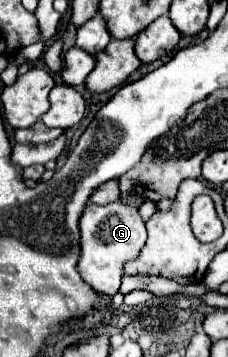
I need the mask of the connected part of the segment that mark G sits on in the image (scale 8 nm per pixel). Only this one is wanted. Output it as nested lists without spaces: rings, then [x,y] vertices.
[[[137,195],[129,197],[127,201],[117,199],[107,205],[97,205],[97,203],[87,203],[83,217],[81,217],[81,257],[79,257],[79,273],[87,283],[103,295],[113,297],[119,291],[123,265],[129,263],[131,259],[137,259],[139,251],[143,249],[147,241],[147,231],[145,231],[145,221],[139,215],[143,199]]]

